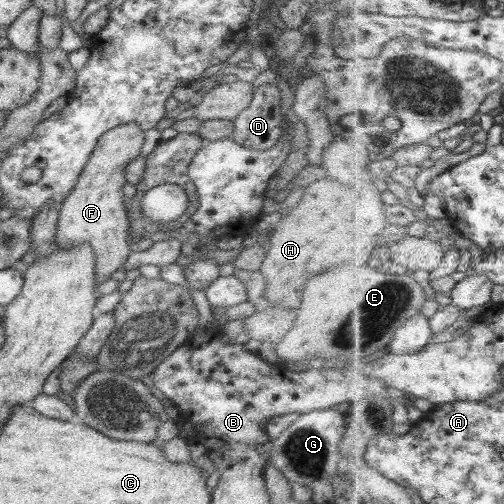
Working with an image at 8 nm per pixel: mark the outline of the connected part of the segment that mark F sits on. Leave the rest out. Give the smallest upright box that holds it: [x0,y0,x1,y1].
[55,123,143,286]

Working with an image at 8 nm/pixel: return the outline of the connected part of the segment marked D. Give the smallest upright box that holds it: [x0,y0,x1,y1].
[229,83,284,150]

